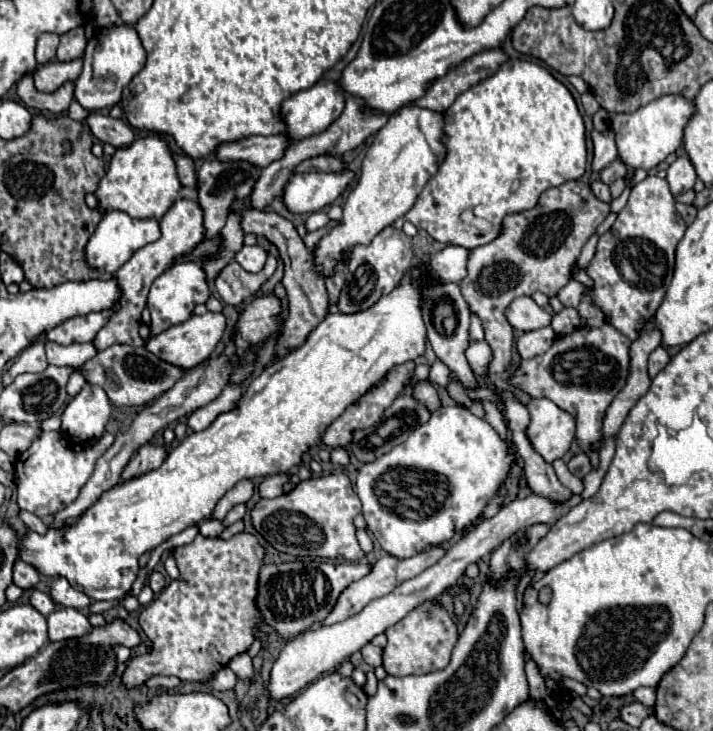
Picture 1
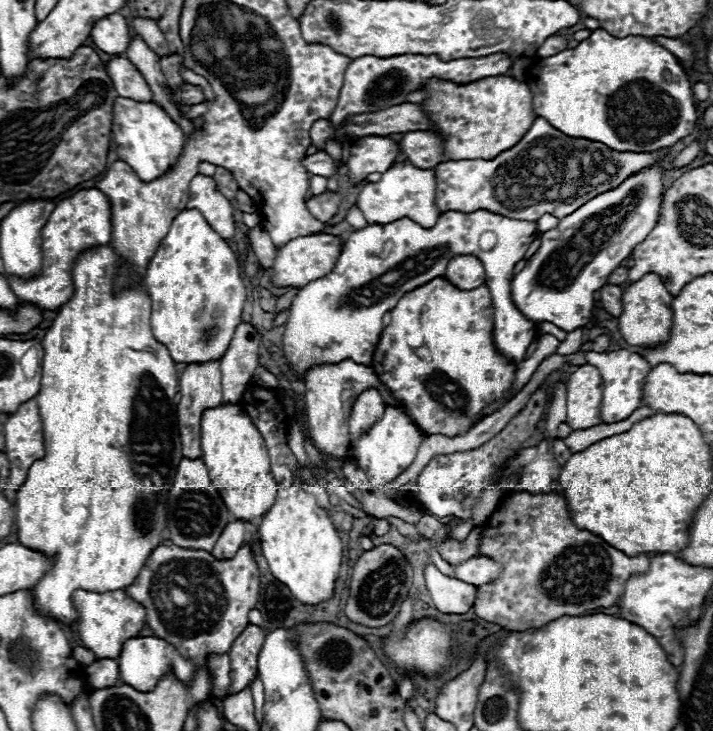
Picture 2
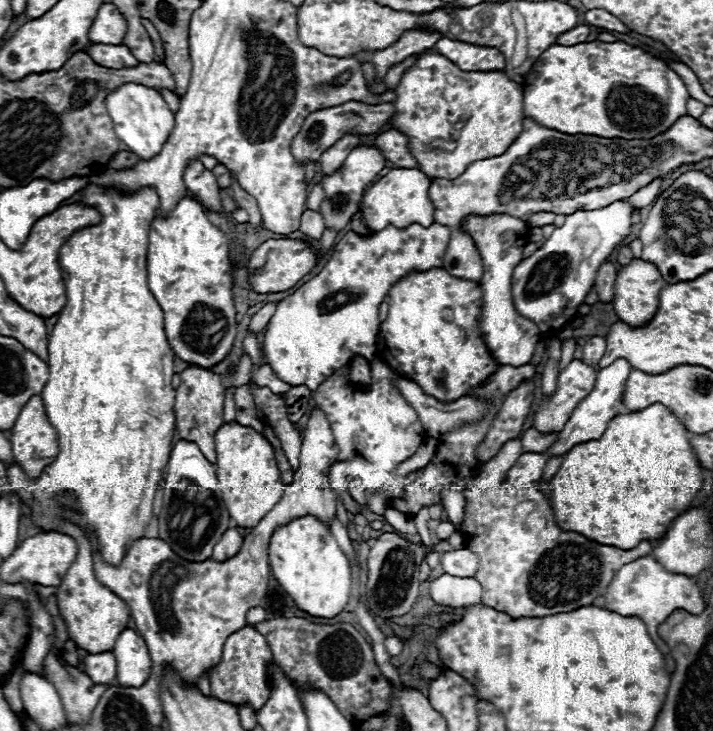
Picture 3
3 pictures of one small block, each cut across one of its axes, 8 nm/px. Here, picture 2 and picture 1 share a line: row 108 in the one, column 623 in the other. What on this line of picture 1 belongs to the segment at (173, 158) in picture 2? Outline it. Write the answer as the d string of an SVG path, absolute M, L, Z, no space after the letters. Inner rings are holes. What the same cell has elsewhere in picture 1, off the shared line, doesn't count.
M668 94L668 96L662 96L654 102L638 108L636 112L612 116L610 128L616 136L618 158L632 170L654 168L668 154L676 152L676 148L682 144L682 130L688 122L690 114L694 114L694 104L692 102L688 102L680 94Z

